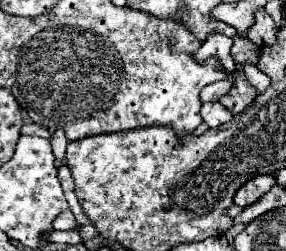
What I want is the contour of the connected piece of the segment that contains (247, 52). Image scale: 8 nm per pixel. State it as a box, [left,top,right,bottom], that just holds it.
[230,35,260,65]

